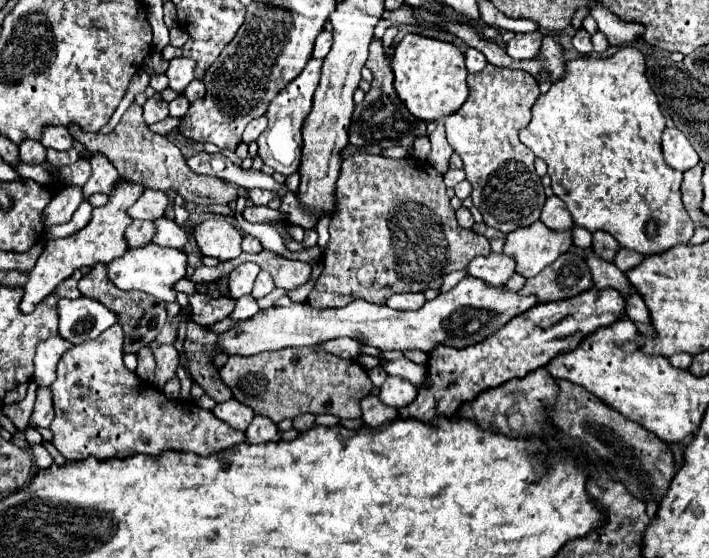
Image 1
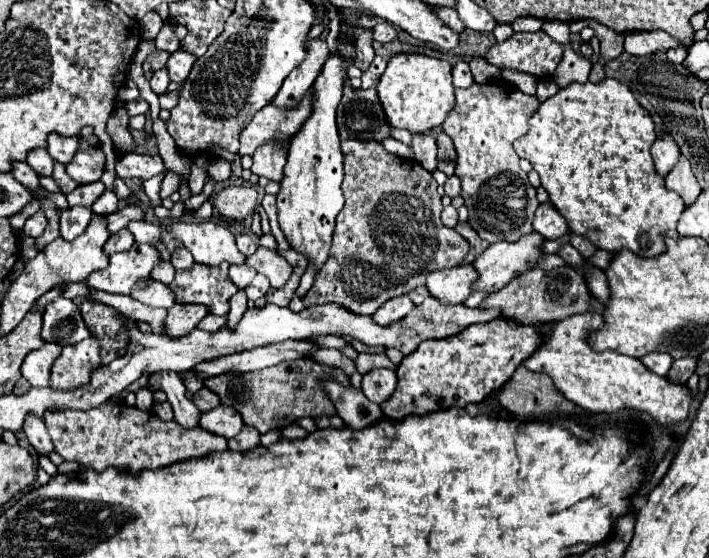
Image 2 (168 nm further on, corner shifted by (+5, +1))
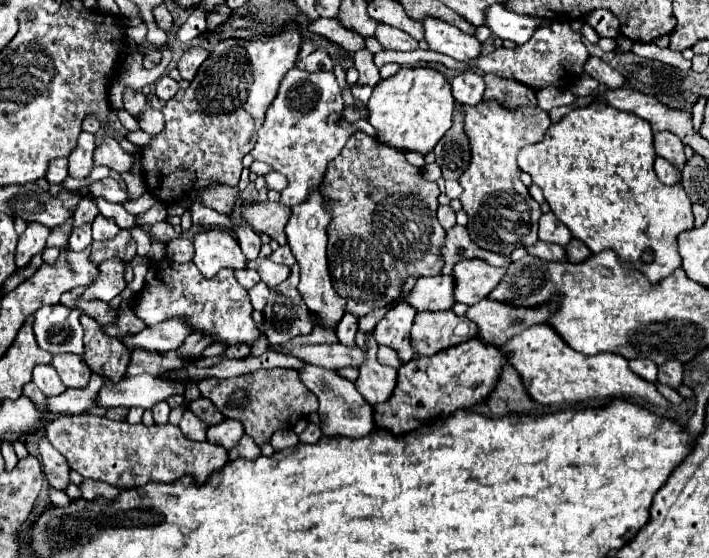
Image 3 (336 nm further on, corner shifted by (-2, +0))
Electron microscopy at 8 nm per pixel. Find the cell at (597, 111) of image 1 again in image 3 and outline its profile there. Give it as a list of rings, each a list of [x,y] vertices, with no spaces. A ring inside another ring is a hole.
[[[593,102],[591,106],[571,110],[561,122],[553,124],[543,142],[523,148],[517,166],[543,190],[551,212],[571,230],[573,238],[581,240],[593,254],[605,248],[613,250],[619,260],[631,262],[651,284],[659,284],[659,280],[667,278],[681,266],[677,236],[693,228],[693,214],[691,202],[681,186],[663,186],[657,180],[653,170],[655,158],[651,124],[639,120],[639,116]]]

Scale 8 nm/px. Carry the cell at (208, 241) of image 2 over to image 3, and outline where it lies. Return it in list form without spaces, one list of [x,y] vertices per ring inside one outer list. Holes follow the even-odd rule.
[[[219,228],[203,230],[193,238],[193,264],[205,278],[213,278],[221,268],[241,270],[247,264],[237,240]]]

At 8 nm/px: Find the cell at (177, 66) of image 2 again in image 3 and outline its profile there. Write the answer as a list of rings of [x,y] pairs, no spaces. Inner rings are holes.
[[[191,46],[191,48],[181,56],[181,60],[179,60],[179,64],[177,64],[177,70],[179,70],[181,78],[183,78],[183,80],[193,80],[195,72],[197,72],[199,66],[207,60],[207,56],[209,56],[209,50],[207,50],[207,48],[203,48],[203,46]]]

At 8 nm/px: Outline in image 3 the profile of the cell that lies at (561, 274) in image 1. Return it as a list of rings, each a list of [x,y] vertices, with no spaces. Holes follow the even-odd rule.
[[[481,300],[475,306],[469,306],[465,316],[477,324],[479,340],[483,344],[501,346],[507,338],[527,330],[529,326],[543,324],[549,314],[555,310],[555,304],[545,304],[543,308],[507,308],[507,304],[497,304],[495,300]]]

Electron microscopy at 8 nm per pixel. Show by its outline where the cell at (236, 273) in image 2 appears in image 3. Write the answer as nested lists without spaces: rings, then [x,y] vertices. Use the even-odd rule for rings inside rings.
[[[247,268],[235,270],[235,278],[237,278],[237,282],[239,282],[245,290],[251,290],[251,288],[259,282],[259,274],[257,274],[255,270],[247,270]]]

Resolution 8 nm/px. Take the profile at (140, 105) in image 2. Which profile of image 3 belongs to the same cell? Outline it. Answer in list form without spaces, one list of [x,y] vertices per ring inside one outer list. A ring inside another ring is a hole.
[[[125,88],[125,92],[123,92],[123,106],[125,106],[133,116],[139,116],[145,104],[147,104],[147,100],[145,100],[145,96],[143,96],[141,92],[133,92],[131,88]]]

